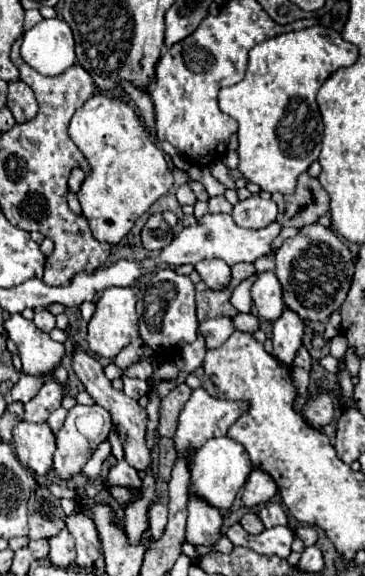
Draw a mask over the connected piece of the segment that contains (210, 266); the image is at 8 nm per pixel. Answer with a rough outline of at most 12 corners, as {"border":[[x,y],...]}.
{"border":[[222,259],[196,263],[204,283],[230,285],[230,267]]}

